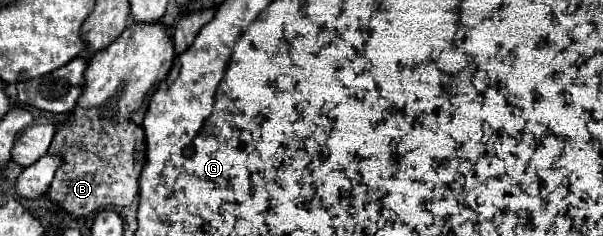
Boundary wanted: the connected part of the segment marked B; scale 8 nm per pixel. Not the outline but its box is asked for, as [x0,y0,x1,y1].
[49,22,175,216]

